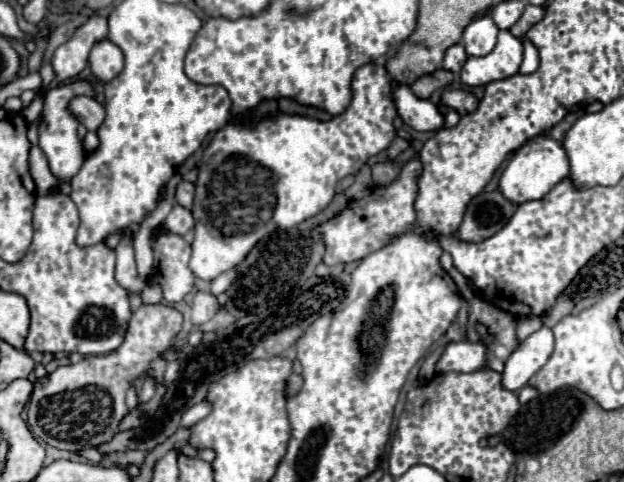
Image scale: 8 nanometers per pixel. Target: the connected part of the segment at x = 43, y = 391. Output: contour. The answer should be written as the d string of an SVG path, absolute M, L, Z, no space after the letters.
M142 305L136 313L132 313L128 333L124 343L108 353L108 355L98 355L98 357L86 357L80 363L58 367L54 373L48 373L46 377L38 379L34 383L32 397L28 401L28 425L32 433L40 439L46 441L48 445L56 449L66 449L70 453L82 449L82 447L98 447L100 443L110 441L118 433L118 423L126 415L126 389L136 381L138 375L152 373L158 383L162 383L162 375L166 369L166 361L162 357L162 351L176 339L176 333L182 327L182 315L170 307L170 305Z

